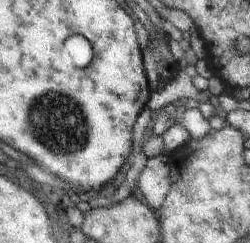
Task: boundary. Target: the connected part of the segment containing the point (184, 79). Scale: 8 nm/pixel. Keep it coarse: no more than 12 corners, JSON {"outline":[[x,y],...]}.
{"outline":[[179,71],[158,92],[147,107],[163,109],[177,99],[201,99],[192,77]]}

